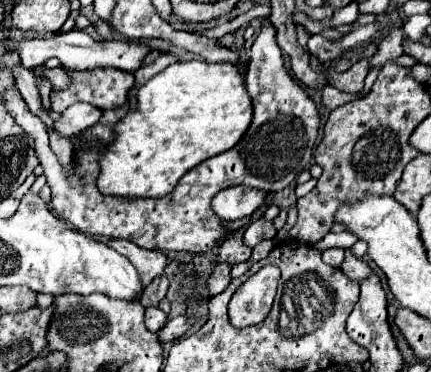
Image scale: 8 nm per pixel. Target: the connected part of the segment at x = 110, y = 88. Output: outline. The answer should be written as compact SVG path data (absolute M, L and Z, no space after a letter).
M88 69L88 71L66 71L70 85L52 91L52 109L62 113L72 103L84 101L102 111L116 109L126 101L128 89L134 85L134 75L120 69Z

